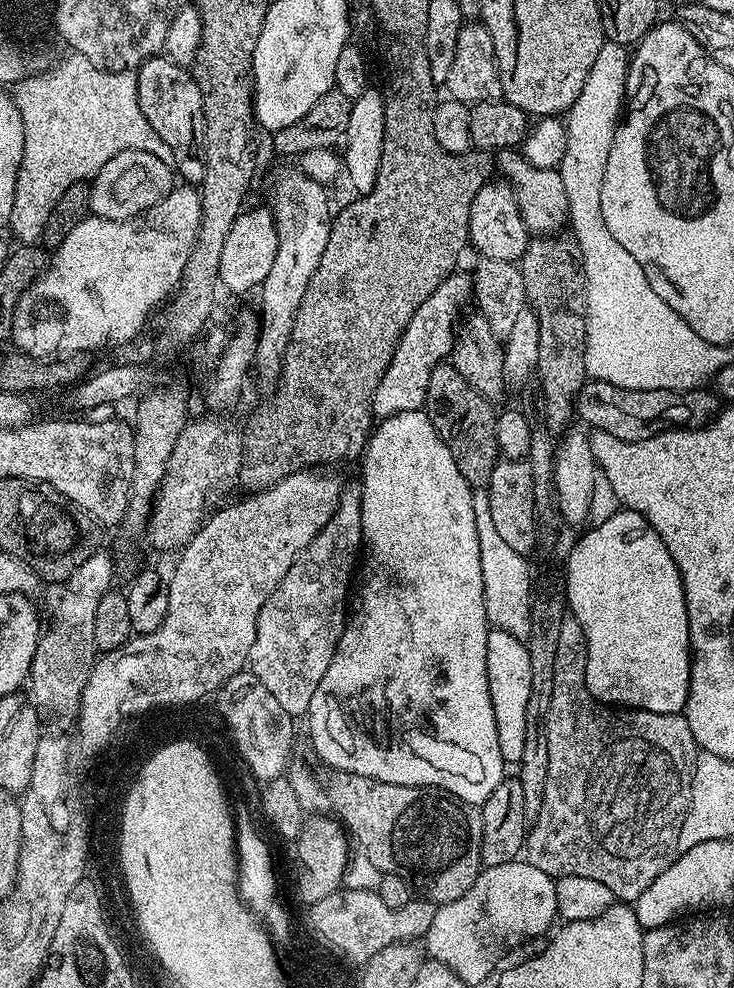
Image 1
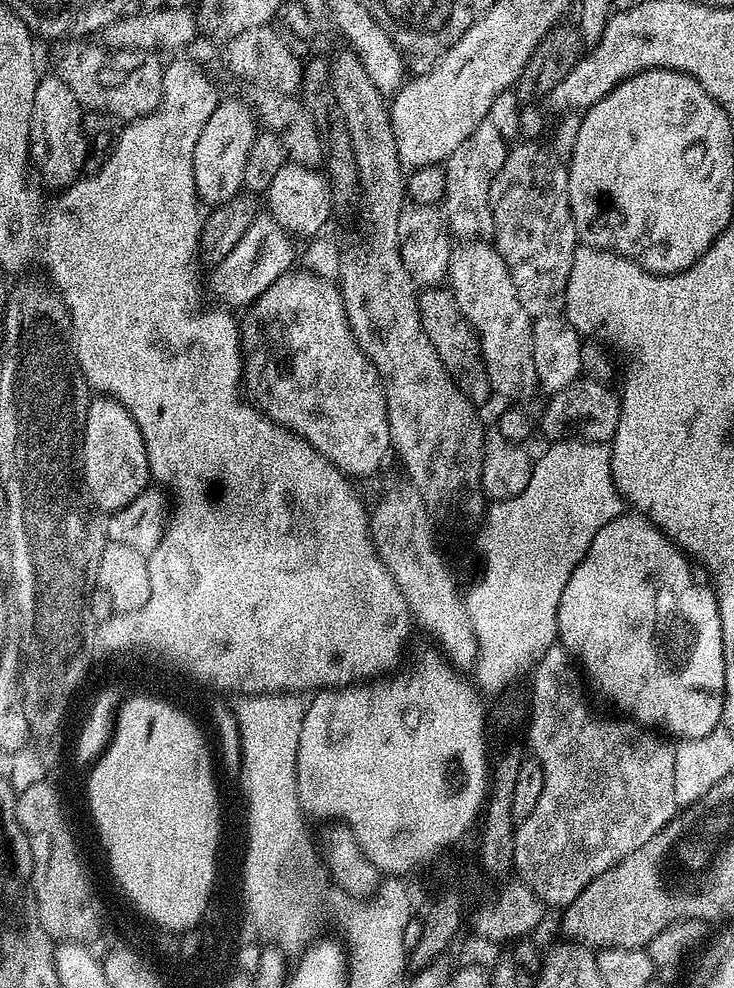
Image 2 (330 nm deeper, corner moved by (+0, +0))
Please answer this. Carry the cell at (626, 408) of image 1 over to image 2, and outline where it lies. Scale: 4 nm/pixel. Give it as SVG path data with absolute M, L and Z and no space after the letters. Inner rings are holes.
M428 286L419 293L420 321L434 346L438 350L438 358L442 358L442 366L452 376L452 380L468 399L477 406L483 406L488 395L493 395L494 389L488 382L488 371L484 365L484 355L480 353L480 341L472 330L471 322L462 314L451 291L444 286Z

